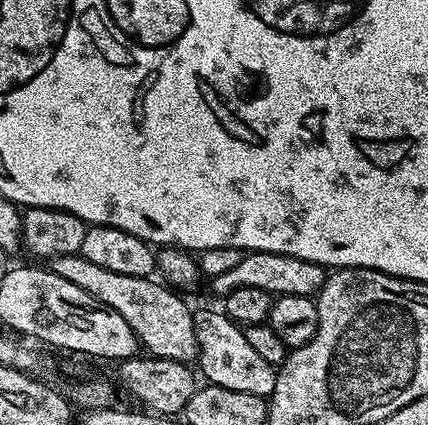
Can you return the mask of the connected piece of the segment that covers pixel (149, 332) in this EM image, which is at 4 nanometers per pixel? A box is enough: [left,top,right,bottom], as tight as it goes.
[50,254,197,364]

